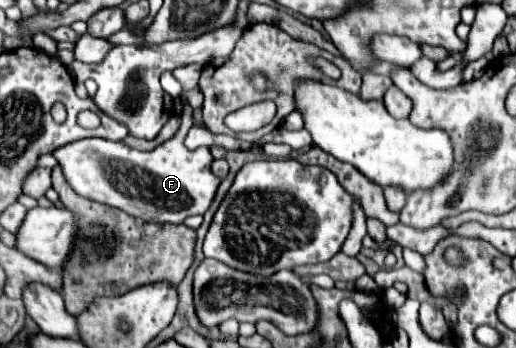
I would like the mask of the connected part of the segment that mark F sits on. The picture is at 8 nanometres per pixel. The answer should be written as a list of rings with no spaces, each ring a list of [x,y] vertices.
[[[173,137],[153,151],[139,151],[121,141],[79,139],[53,151],[65,179],[83,197],[117,207],[133,217],[159,223],[183,223],[185,217],[205,215],[221,177],[211,171],[213,155],[209,147],[189,151],[181,137]]]

